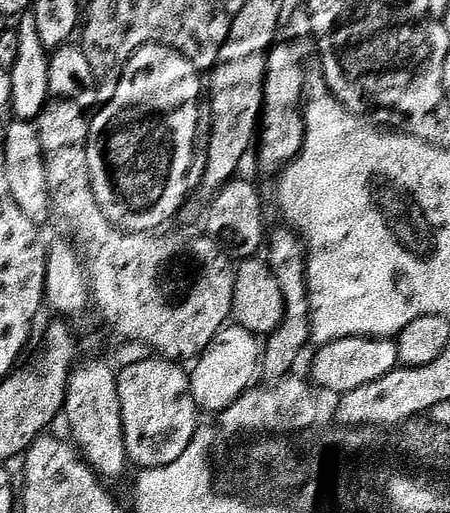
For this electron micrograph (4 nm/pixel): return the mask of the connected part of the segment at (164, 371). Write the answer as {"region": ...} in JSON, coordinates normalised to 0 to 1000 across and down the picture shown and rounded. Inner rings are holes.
{"region":[[[340,700],[307,702],[258,733],[276,869],[287,903],[307,904],[309,914],[353,912],[391,901],[433,858],[431,832],[440,827],[442,805],[422,772],[416,719],[384,702]]]}

